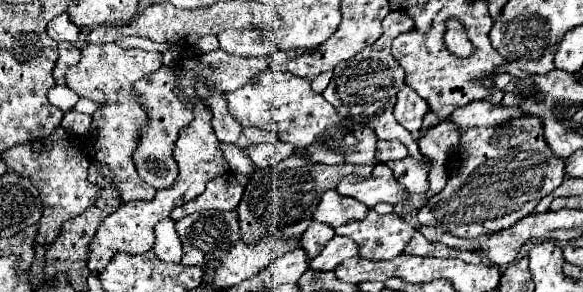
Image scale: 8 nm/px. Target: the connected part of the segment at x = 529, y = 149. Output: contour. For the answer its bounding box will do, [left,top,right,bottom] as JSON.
[417,117,565,239]

